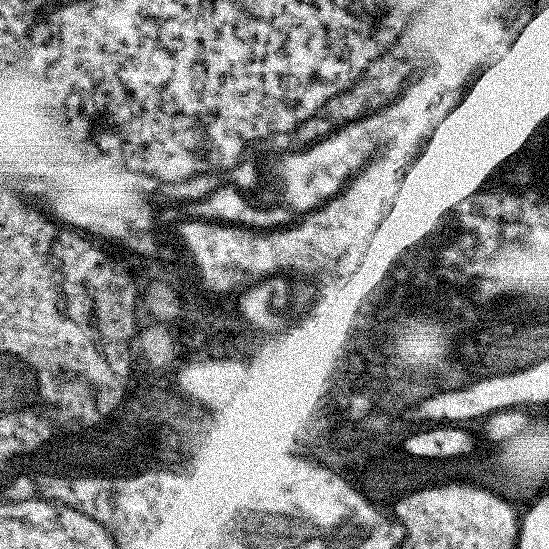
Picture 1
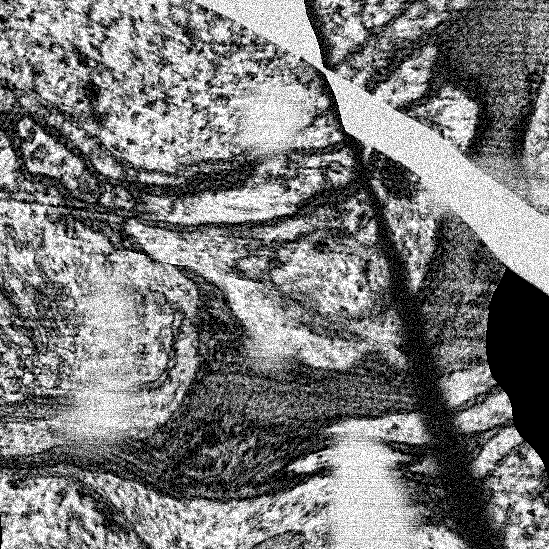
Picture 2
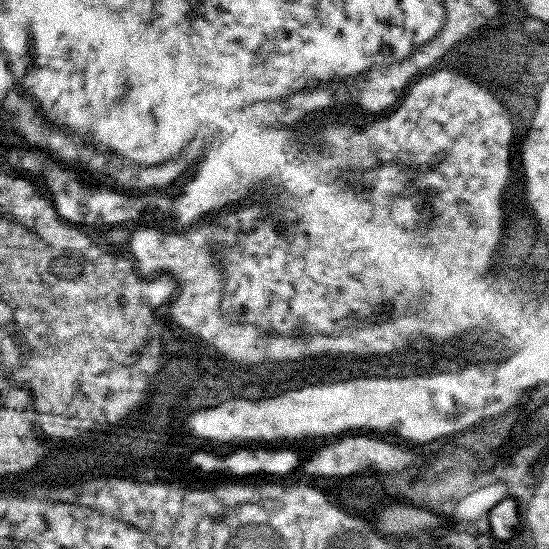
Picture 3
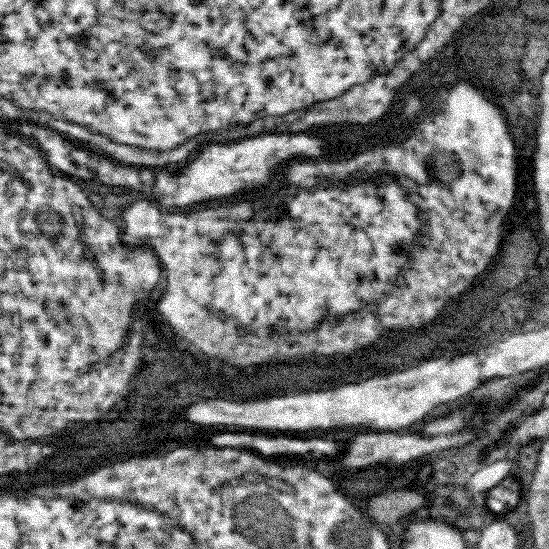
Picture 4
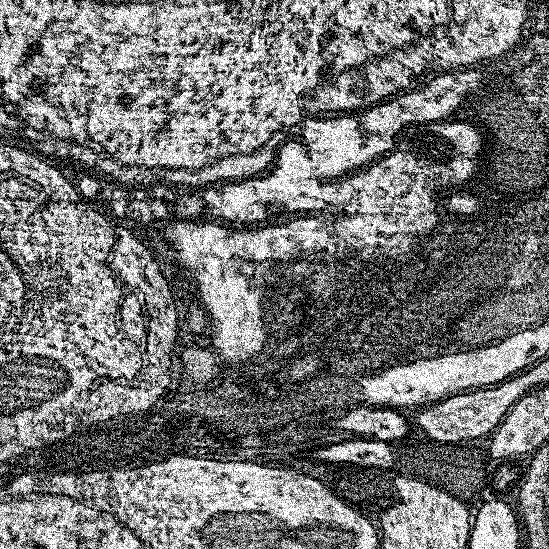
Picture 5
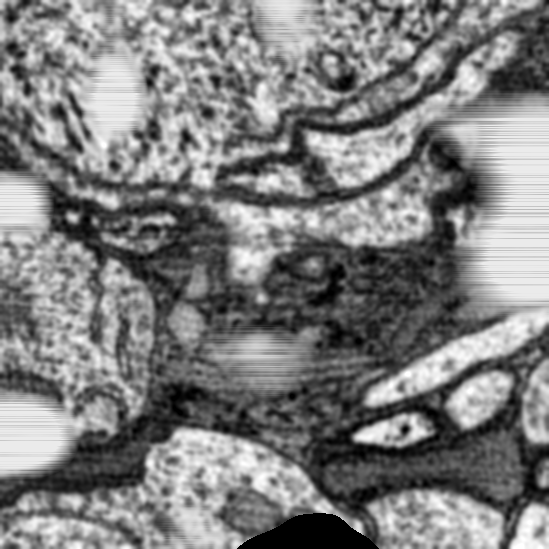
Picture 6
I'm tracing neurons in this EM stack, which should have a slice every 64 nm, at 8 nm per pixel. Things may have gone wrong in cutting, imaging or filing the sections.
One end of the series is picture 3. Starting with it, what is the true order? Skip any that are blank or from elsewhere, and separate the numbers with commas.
3, 4, 2, 5, 6, 1

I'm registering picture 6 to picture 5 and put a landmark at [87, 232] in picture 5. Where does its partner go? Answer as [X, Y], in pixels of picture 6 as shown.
[62, 257]

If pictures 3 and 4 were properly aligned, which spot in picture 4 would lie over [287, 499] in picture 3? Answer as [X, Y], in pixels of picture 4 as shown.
[298, 481]

